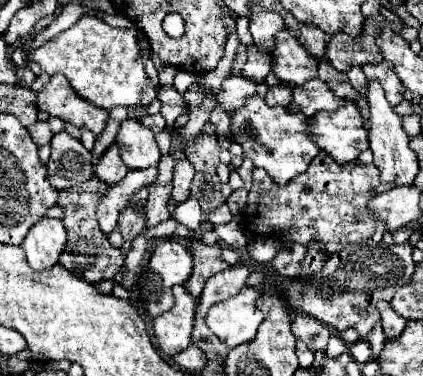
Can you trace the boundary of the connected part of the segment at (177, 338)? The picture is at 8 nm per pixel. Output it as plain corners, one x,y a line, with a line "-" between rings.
176,285
172,293
174,293
174,307
168,313
154,319
156,345
168,357
180,353
192,343
194,305
196,305
196,299
182,285

